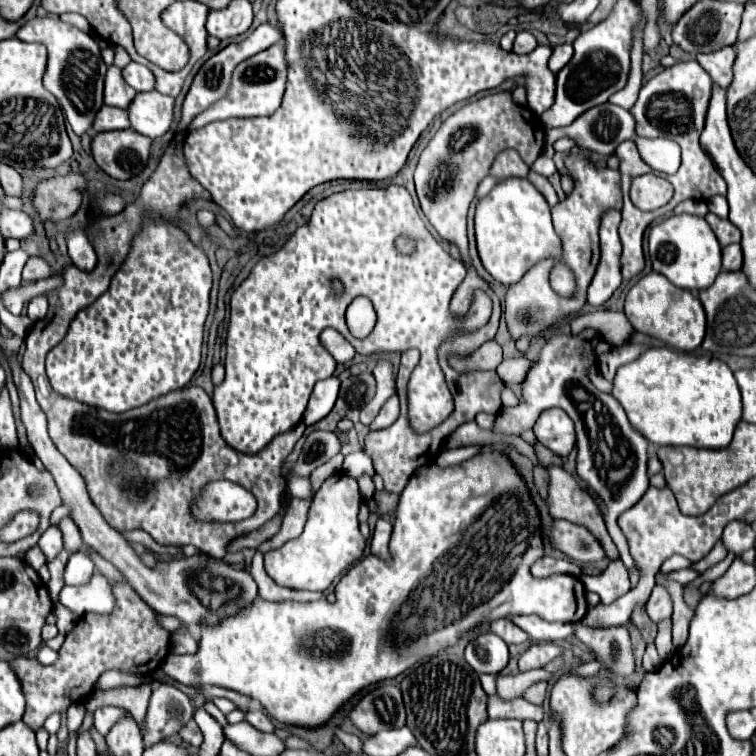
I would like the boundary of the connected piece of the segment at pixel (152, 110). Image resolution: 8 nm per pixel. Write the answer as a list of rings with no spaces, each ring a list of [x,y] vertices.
[[[158,90],[136,94],[128,106],[128,114],[132,130],[148,138],[160,138],[174,122],[174,98],[164,96]]]

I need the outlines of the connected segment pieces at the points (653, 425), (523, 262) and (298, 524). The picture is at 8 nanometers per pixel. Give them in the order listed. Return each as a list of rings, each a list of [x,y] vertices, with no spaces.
[[[648,348],[638,360],[618,368],[612,396],[622,404],[630,424],[656,446],[726,448],[742,418],[740,390],[726,362],[672,348]]]
[[[528,178],[498,182],[492,192],[478,202],[474,224],[482,266],[504,286],[518,282],[536,262],[560,258],[560,238],[552,226],[550,206]]]
[[[292,498],[290,506],[288,506],[288,512],[282,520],[282,528],[276,536],[272,536],[270,540],[266,540],[264,544],[258,546],[260,552],[268,552],[268,550],[274,550],[274,548],[280,548],[284,542],[296,538],[302,534],[302,528],[306,524],[306,512],[308,512],[308,506],[310,506],[310,500],[300,500],[300,498]]]

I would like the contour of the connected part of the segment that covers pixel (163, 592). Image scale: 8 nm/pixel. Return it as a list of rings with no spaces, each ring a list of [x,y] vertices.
[[[20,364],[12,366],[12,374],[14,374],[14,384],[16,384],[18,396],[20,396],[22,420],[28,430],[28,440],[34,448],[34,454],[52,472],[52,476],[58,484],[58,490],[64,498],[64,504],[72,508],[70,516],[78,524],[84,542],[88,546],[92,546],[100,556],[110,560],[128,578],[130,586],[142,596],[142,600],[152,610],[156,610],[158,614],[176,616],[182,624],[190,626],[190,624],[200,624],[200,620],[204,620],[204,618],[210,622],[216,622],[224,616],[234,614],[236,610],[242,610],[244,606],[252,604],[258,598],[258,586],[248,572],[232,568],[230,564],[216,560],[214,556],[204,554],[204,552],[194,554],[194,556],[180,556],[180,558],[172,558],[166,562],[158,562],[154,568],[144,566],[140,562],[140,558],[136,556],[136,552],[130,548],[130,544],[124,542],[120,532],[114,530],[112,526],[108,526],[108,522],[102,518],[100,510],[92,504],[92,500],[86,492],[84,478],[70,466],[70,462],[52,444],[48,430],[46,430],[46,414],[40,410],[40,406],[34,398],[34,386],[32,386],[30,378],[24,374],[24,370],[20,368]]]

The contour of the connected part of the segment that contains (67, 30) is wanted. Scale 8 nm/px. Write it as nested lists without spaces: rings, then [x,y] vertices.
[[[58,18],[28,20],[16,32],[16,38],[20,38],[22,42],[40,42],[48,48],[48,70],[44,74],[44,86],[60,102],[72,130],[78,136],[90,132],[92,122],[104,104],[102,90],[104,90],[104,76],[106,76],[106,64],[100,56],[100,48],[94,42],[94,38]]]

